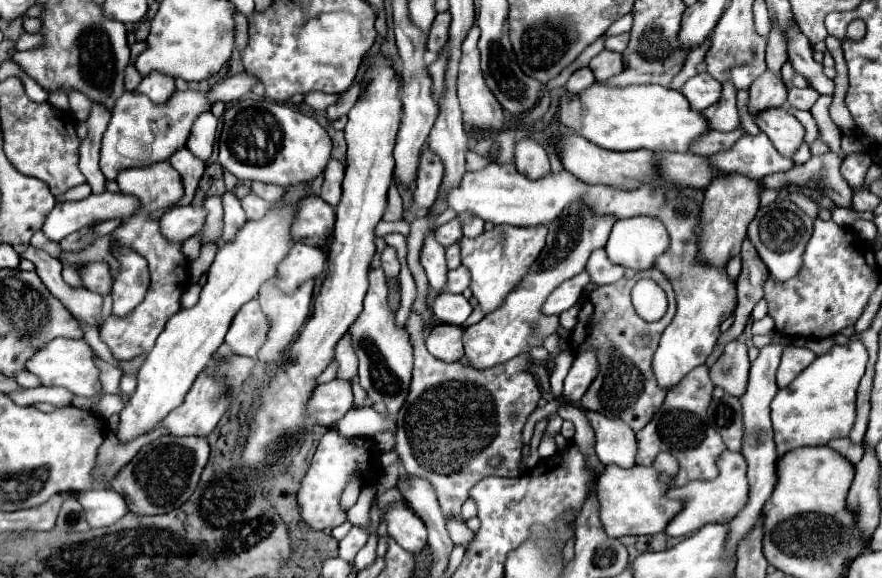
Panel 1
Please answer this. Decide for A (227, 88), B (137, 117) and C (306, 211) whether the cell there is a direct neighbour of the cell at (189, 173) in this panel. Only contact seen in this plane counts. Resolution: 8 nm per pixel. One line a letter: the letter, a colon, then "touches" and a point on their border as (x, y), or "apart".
A: apart
B: touches (175, 150)
C: apart

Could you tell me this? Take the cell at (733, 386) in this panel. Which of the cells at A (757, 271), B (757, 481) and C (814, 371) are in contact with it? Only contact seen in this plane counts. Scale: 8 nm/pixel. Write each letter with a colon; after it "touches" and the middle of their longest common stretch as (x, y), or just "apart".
A: touches (722, 352)
B: touches (747, 380)
C: apart

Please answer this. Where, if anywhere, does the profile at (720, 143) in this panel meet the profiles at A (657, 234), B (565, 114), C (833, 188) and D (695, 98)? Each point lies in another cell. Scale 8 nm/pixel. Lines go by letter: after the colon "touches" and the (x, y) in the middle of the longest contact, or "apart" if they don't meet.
A: apart
B: touches (696, 139)
C: apart
D: apart

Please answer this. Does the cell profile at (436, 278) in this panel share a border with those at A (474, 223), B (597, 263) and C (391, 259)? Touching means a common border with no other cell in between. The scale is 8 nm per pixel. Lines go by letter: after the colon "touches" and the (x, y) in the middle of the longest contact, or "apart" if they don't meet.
A: apart
B: apart
C: apart

